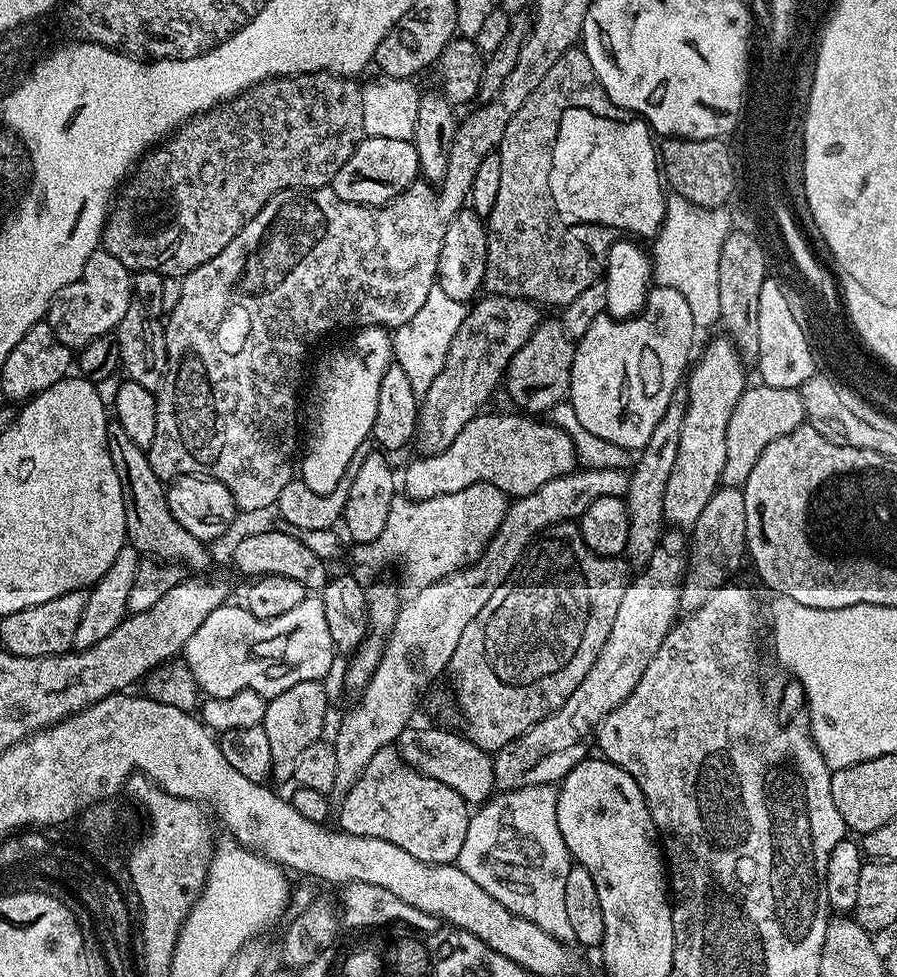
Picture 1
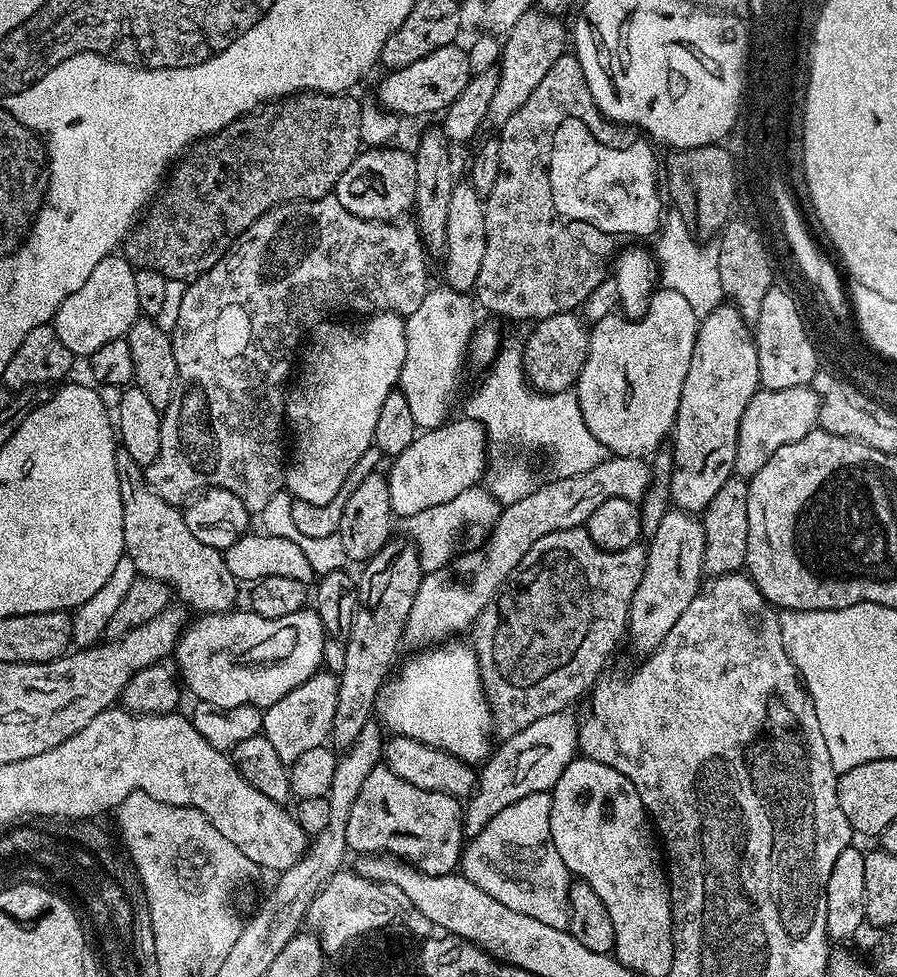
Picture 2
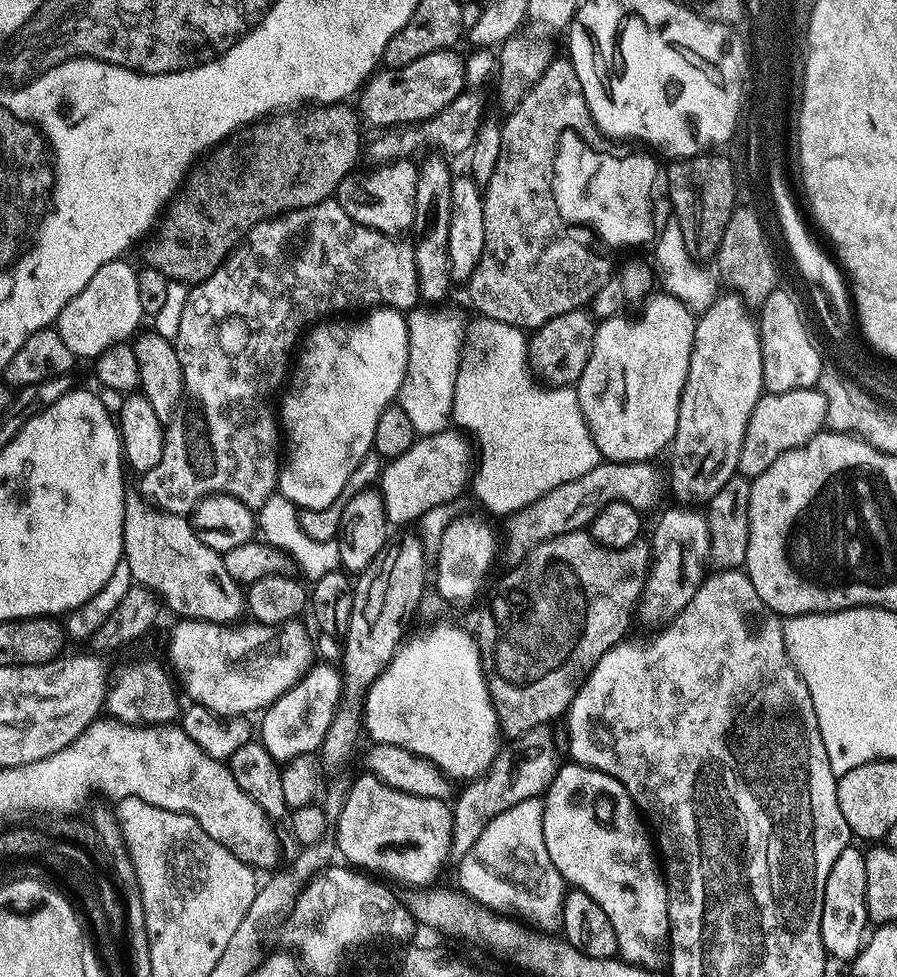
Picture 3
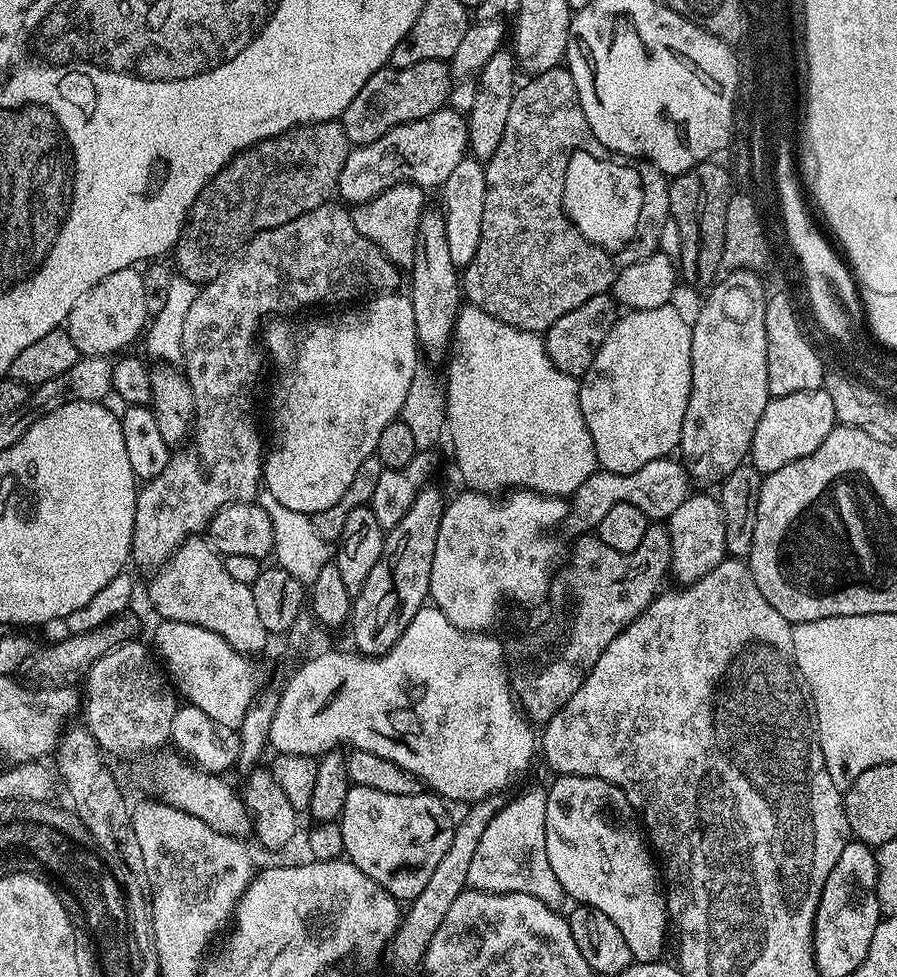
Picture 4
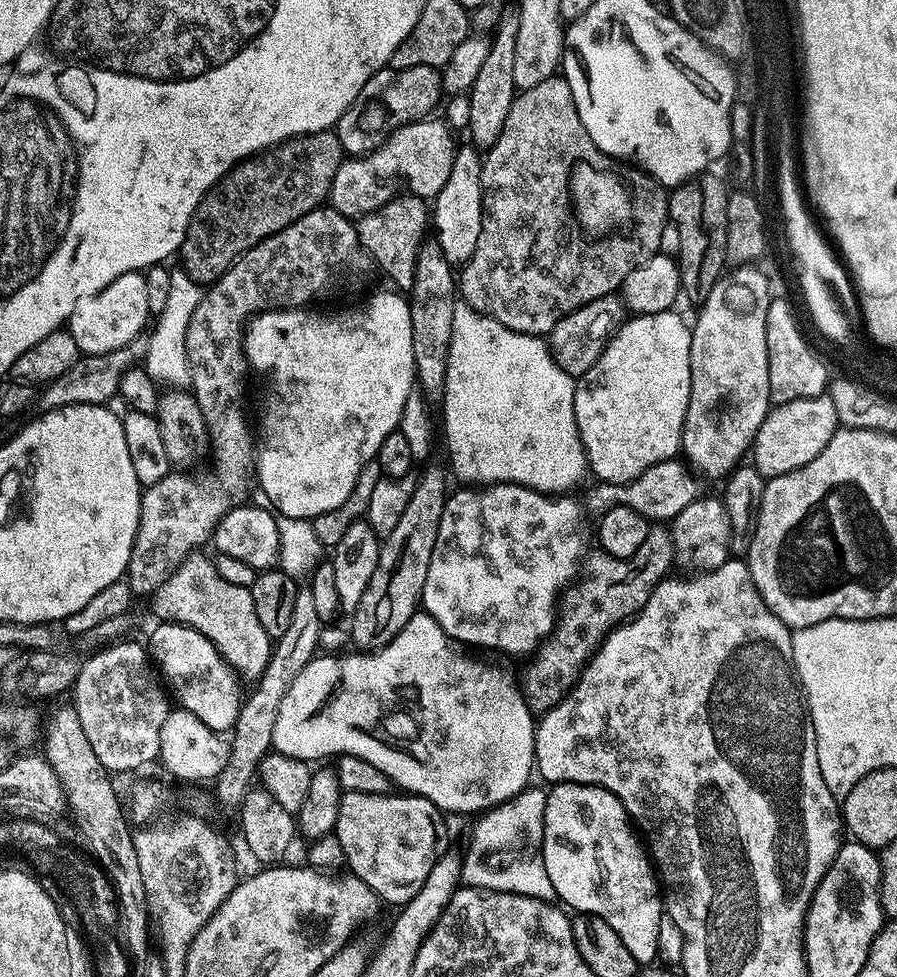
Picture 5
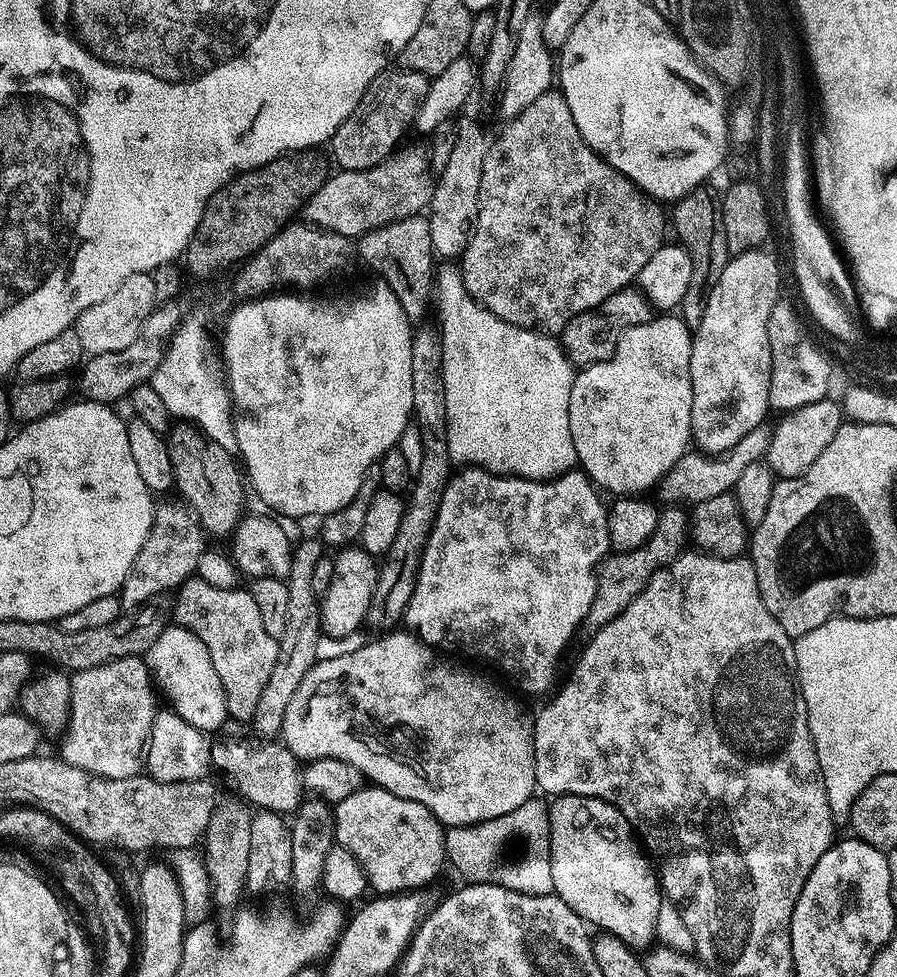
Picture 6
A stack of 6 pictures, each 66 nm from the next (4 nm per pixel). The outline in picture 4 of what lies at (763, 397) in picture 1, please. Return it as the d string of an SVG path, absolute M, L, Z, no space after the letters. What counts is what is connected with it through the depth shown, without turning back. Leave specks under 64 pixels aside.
M823 388L771 397L754 430L750 462L761 474L782 470L782 466L790 466L790 462L806 458L806 454L814 454L814 450L826 442L826 434L830 434L837 424L834 402Z

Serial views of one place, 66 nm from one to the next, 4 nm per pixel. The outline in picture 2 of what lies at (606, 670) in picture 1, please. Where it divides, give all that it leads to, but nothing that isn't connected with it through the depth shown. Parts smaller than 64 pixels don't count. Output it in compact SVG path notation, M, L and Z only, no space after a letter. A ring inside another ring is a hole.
M669 510L658 522L658 530L647 541L646 566L638 590L628 610L626 636L640 654L653 652L670 634L674 622L682 618L682 610L694 602L696 593L702 587L704 573L704 525L691 512ZM565 710L558 714L546 714L546 718L538 718L538 722L530 722L526 730L518 730L518 734L503 741L499 745L501 748L497 752L495 749L483 761L476 787L462 808L462 832L465 837L479 834L486 822L498 814L498 810L506 810L506 806L514 806L514 802L530 794L551 793L558 778L562 778L562 770L566 770L566 766L578 756L580 730L577 717L572 717L572 714Z

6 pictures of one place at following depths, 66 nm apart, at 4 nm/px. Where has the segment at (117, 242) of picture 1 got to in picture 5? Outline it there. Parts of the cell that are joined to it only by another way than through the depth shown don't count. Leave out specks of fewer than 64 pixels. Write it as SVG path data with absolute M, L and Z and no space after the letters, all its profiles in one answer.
M329 130L314 132L311 136L293 136L283 144L249 156L247 160L231 168L202 198L198 210L194 210L184 241L180 244L179 255L184 256L184 273L202 286L211 285L219 280L220 275L238 257L246 254L246 250L258 246L258 242L270 238L270 234L278 234L278 230L290 226L298 218L321 207L329 199L332 180L345 159L346 153L340 139L336 137L335 131Z

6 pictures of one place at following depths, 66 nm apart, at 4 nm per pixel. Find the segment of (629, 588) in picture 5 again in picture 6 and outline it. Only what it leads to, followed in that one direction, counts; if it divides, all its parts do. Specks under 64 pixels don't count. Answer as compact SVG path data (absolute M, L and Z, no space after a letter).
M680 506L661 507L658 526L654 526L654 534L650 534L644 545L633 552L609 554L600 561L596 574L596 593L586 619L589 629L606 626L615 616L622 614L626 606L630 606L630 602L634 602L636 595L647 586L652 575L673 564L685 551L690 540L690 516L687 511L683 511L685 509Z

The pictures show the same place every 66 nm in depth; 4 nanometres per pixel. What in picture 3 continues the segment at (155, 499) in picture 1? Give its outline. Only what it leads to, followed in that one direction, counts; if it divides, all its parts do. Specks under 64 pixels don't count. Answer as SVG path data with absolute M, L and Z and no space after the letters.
M132 490L124 497L124 554L128 561L130 574L139 587L155 592L159 603L173 612L173 617L185 620L209 620L215 624L231 625L240 615L246 612L246 592L242 585L230 578L224 565L224 557L214 551L192 527L184 516L174 516L171 512L161 512L153 508L141 496L139 491Z

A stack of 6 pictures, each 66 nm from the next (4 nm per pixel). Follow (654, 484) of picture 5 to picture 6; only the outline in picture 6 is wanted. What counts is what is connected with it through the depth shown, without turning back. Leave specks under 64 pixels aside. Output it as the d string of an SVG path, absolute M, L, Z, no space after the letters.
M761 426L750 431L730 451L723 454L701 454L696 450L685 452L684 456L658 483L658 493L668 506L695 506L706 502L706 498L718 498L718 494L729 494L735 489L738 478L751 462L763 459L767 455L771 433Z

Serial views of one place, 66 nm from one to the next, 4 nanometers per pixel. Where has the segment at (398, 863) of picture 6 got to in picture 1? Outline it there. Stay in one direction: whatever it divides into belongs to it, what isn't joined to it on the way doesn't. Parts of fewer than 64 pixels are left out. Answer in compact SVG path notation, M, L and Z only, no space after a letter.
M392 746L378 750L378 754L370 758L358 782L354 782L339 804L339 831L366 838L382 838L382 842L394 842L394 846L402 846L406 854L414 854L414 858L427 864L453 863L462 850L462 842L466 842L470 805L464 801L462 794L458 794L458 790L450 790L450 786L434 778L423 776L417 768L404 763L399 751Z

